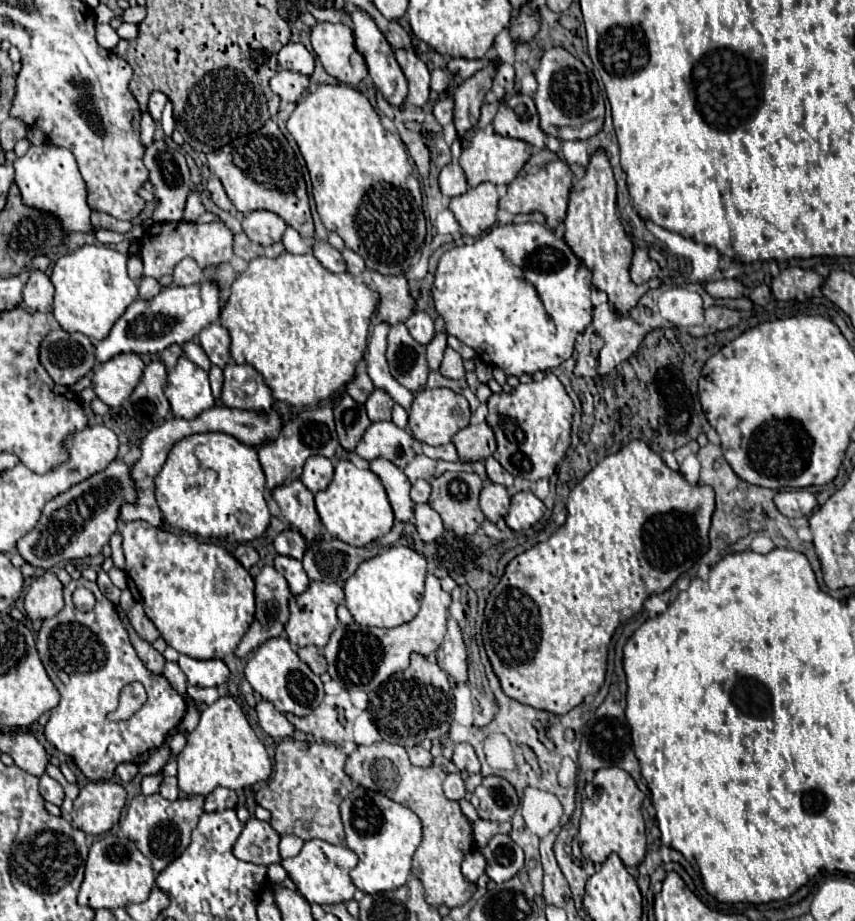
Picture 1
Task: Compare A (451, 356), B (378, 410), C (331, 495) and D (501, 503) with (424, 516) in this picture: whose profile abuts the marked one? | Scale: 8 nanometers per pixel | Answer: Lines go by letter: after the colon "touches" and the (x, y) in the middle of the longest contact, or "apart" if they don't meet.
A: apart
B: apart
C: apart
D: apart

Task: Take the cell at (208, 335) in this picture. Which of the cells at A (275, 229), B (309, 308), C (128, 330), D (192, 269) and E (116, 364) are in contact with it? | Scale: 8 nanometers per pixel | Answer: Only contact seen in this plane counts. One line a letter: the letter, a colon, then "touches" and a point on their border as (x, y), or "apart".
A: apart
B: touches (229, 336)
C: touches (205, 327)
D: apart
E: apart

